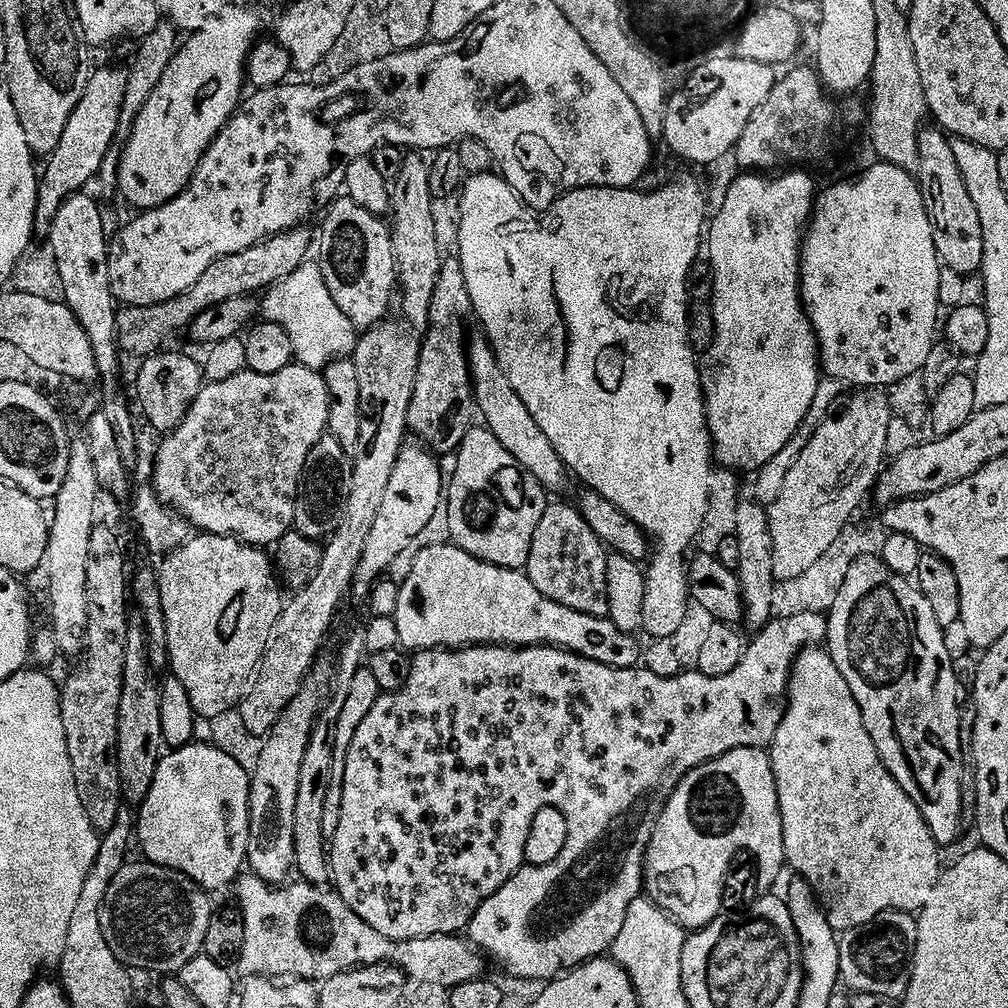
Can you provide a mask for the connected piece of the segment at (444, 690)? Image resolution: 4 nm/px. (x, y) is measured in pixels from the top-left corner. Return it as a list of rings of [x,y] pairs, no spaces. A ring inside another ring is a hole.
[[[819,612],[776,616],[753,636],[756,637],[745,647],[742,662],[738,662],[738,666],[725,676],[704,676],[698,670],[685,670],[674,678],[658,678],[658,674],[643,666],[611,668],[564,648],[547,646],[510,648],[486,644],[470,648],[431,648],[415,653],[411,657],[412,669],[406,686],[402,686],[400,692],[380,695],[378,702],[374,702],[374,710],[370,710],[362,726],[358,726],[354,742],[350,742],[350,750],[346,754],[346,778],[342,786],[342,818],[338,818],[338,830],[330,842],[330,876],[335,891],[340,893],[346,906],[362,918],[362,922],[374,926],[374,930],[387,940],[455,936],[463,933],[463,928],[469,923],[467,939],[485,957],[492,959],[493,956],[510,975],[520,980],[551,982],[565,970],[603,957],[626,922],[630,902],[637,900],[645,891],[644,859],[648,857],[648,847],[658,818],[682,778],[712,758],[722,758],[724,748],[764,748],[772,745],[787,708],[792,665],[805,648],[820,646],[827,641],[828,622]],[[543,808],[557,808],[566,818],[566,847],[554,862],[546,866],[525,866],[526,838],[530,834],[530,826],[534,826],[534,814]]]

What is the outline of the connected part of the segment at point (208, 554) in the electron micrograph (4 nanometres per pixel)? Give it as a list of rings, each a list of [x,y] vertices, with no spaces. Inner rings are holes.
[[[196,534],[189,538],[183,545],[174,549],[163,557],[164,565],[158,568],[158,579],[160,581],[160,597],[162,598],[162,610],[166,618],[166,634],[168,635],[168,662],[171,675],[186,686],[186,694],[190,694],[192,708],[196,711],[197,717],[204,717],[210,721],[218,714],[226,714],[233,711],[244,699],[248,689],[259,669],[260,659],[264,656],[266,642],[270,638],[270,630],[274,630],[274,622],[278,622],[280,612],[285,606],[285,601],[280,600],[281,581],[278,573],[263,547],[245,544],[244,541],[234,536],[209,536],[207,534]]]

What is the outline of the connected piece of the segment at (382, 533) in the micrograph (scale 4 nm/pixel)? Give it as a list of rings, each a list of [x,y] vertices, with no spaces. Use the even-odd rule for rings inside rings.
[[[405,446],[400,451],[398,462],[386,494],[382,498],[382,507],[378,509],[378,519],[374,522],[370,534],[366,537],[366,548],[356,567],[355,583],[371,586],[387,573],[390,562],[418,538],[418,534],[431,520],[435,520],[436,511],[442,506],[446,496],[446,476],[440,473],[440,464],[435,455],[423,446]]]

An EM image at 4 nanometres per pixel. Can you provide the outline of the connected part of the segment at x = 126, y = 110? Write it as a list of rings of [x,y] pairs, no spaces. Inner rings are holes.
[[[171,22],[157,24],[151,32],[143,33],[141,40],[144,41],[137,46],[136,57],[133,58],[132,65],[127,65],[129,82],[126,84],[126,96],[122,104],[120,128],[117,130],[116,143],[110,146],[110,150],[106,154],[106,162],[102,162],[102,170],[98,177],[98,184],[101,184],[108,192],[115,193],[118,188],[121,146],[127,144],[142,106],[146,104],[150,94],[154,94],[154,86],[158,86],[158,82],[162,80],[162,74],[166,74],[166,66],[170,66],[170,62],[176,57],[178,47],[176,35],[178,35],[178,29],[175,24]]]

